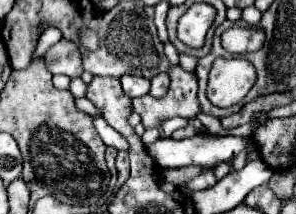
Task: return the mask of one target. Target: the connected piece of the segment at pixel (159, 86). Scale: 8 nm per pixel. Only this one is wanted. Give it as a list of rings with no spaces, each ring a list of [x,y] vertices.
[[[157,74],[155,78],[151,78],[151,96],[163,96],[169,88],[169,76],[167,74]]]

